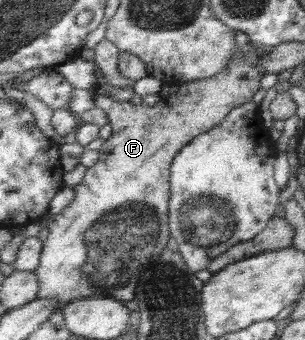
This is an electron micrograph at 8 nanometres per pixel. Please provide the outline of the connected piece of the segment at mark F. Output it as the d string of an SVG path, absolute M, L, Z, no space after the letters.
M251 44L239 46L226 68L217 75L206 80L185 82L175 94L161 97L154 106L139 103L137 99L120 102L97 93L96 107L108 113L112 135L101 145L99 161L93 167L86 168L82 182L74 186L74 200L61 213L54 214L48 225L50 234L44 243L39 268L34 272L39 278L37 300L55 299L59 301L58 310L85 297L113 297L123 302L135 300L135 289L141 273L147 269L147 261L151 261L151 257L161 257L171 239L169 181L173 160L195 137L219 125L232 109L249 103L255 97L261 89L261 77L264 75L258 63L269 48L272 47L257 45L256 49Z

